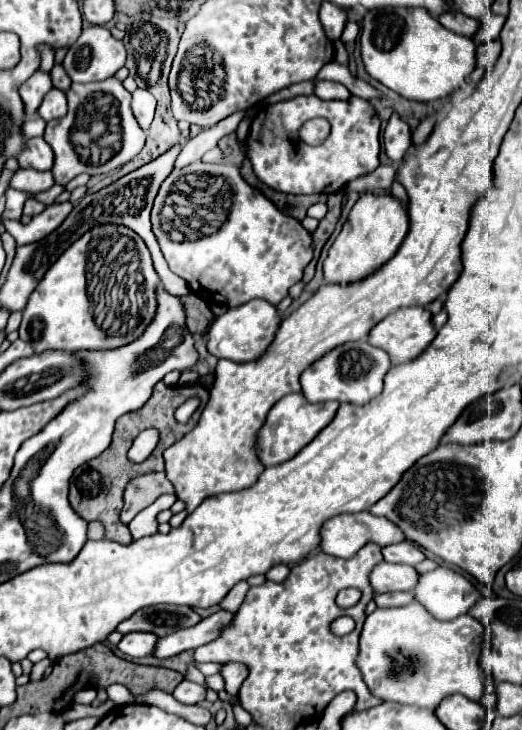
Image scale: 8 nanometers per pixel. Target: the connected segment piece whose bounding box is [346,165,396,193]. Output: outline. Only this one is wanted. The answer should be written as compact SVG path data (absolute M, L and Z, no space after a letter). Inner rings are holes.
M380 165L376 171L352 179L346 185L346 191L358 191L358 193L362 193L362 191L372 191L372 189L390 189L394 175L396 175L394 167Z

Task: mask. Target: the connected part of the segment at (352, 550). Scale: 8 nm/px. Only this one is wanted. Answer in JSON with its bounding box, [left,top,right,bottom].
[322,511,404,559]

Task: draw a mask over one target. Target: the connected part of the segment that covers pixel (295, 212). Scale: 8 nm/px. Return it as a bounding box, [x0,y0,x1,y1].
[262,191,326,221]

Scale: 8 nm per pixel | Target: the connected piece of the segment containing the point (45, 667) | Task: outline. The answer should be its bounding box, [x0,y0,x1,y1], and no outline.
[30,659,52,681]

